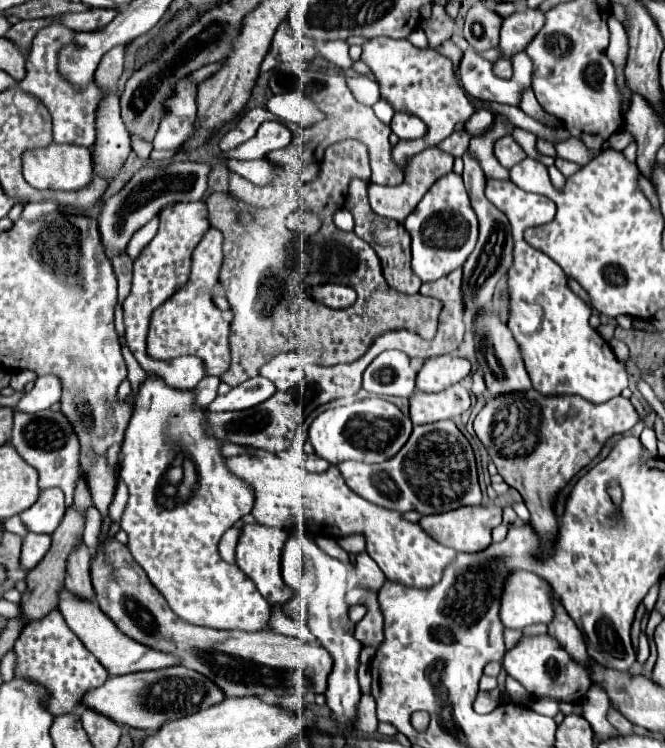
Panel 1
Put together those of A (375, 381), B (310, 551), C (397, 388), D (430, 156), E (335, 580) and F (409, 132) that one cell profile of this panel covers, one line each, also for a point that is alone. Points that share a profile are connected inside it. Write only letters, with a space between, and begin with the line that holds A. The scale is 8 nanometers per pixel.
A C
B E
D
F

